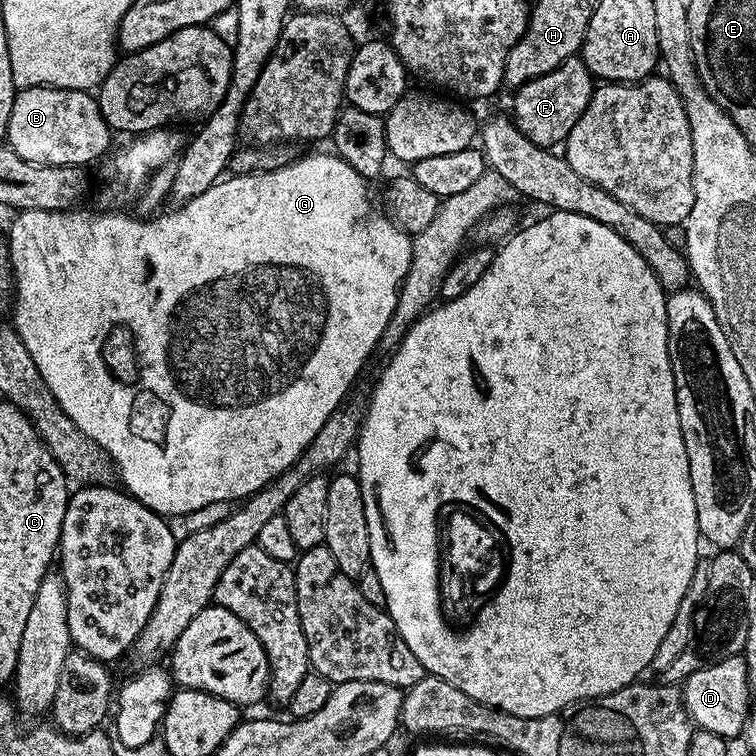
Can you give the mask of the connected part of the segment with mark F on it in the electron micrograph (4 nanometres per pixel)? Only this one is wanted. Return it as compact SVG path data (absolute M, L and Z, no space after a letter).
M583 59L564 60L554 70L541 76L532 76L516 92L512 100L510 116L516 128L538 147L551 149L563 145L568 132L574 130L574 122L586 110L594 91L594 77L584 65Z

